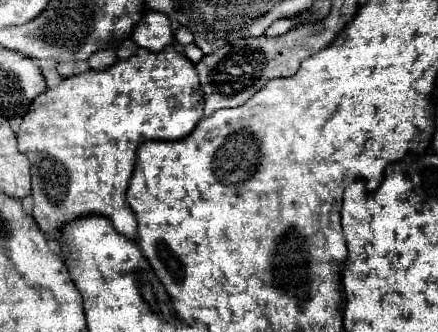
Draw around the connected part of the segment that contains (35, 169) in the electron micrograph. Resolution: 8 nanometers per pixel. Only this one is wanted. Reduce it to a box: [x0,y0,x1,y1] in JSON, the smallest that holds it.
[17,47,203,241]

